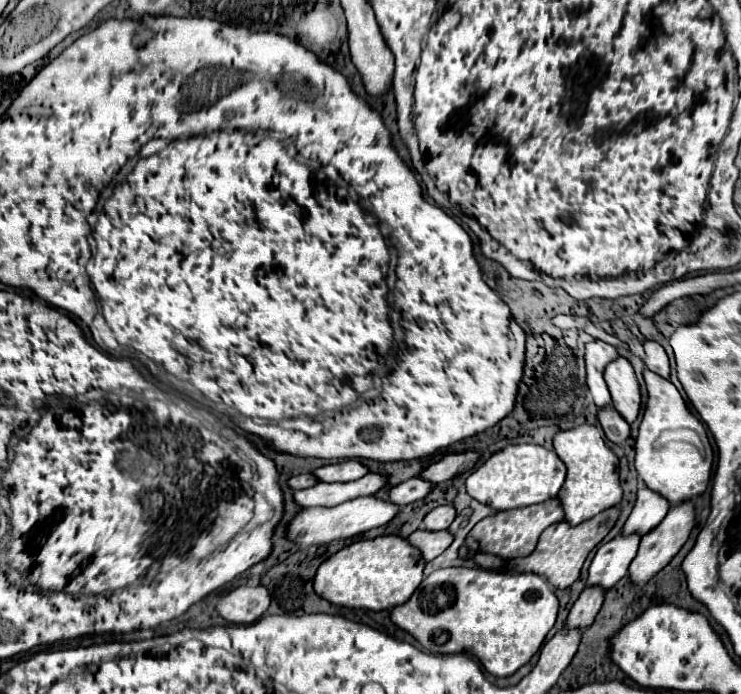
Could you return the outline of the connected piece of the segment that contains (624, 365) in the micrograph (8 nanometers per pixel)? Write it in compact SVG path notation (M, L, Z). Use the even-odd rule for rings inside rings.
M618 355L606 367L604 381L612 395L612 405L628 423L632 423L640 411L640 385L630 361Z

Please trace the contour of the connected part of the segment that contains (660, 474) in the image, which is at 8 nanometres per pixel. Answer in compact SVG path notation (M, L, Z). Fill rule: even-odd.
M644 371L644 381L646 381L646 389L648 389L648 401L646 401L646 409L644 409L644 417L640 421L638 427L638 437L636 437L636 471L640 475L640 479L654 491L658 491L660 495L664 495L668 499L668 503L680 503L684 499L692 499L704 491L700 489L708 489L710 483L710 469L712 465L708 463L710 459L694 445L686 443L686 441L678 441L676 437L672 437L676 433L676 429L690 429L694 433L700 435L702 443L706 443L706 429L704 425L692 415L692 411L688 409L686 401L682 399L682 395L678 393L678 389L658 377L652 371ZM666 435L670 439L666 439ZM690 483L700 483L702 485L690 485Z

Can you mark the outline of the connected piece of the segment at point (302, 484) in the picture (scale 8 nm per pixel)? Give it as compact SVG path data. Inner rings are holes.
M312 473L294 475L294 477L290 477L290 479L288 479L288 485L290 485L292 489L306 489L306 487L316 485L316 483L318 483L318 479L316 479L316 477L312 477Z

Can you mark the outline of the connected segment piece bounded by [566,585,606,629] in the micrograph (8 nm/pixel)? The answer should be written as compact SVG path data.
M598 585L586 587L582 591L582 595L578 597L578 601L574 603L574 607L570 609L570 615L566 619L566 627L586 629L594 621L596 613L600 611L604 595L606 595L606 589L598 589Z

